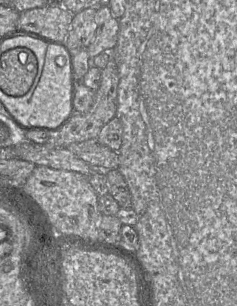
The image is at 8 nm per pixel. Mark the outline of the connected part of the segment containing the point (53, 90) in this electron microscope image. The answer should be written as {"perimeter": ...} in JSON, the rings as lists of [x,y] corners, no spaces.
{"perimeter":[[[62,44],[47,45],[42,74],[27,106],[27,111],[31,111],[31,117],[27,119],[36,121],[36,125],[28,123],[20,126],[21,128],[38,127],[45,130],[57,130],[73,114],[72,56]]]}

